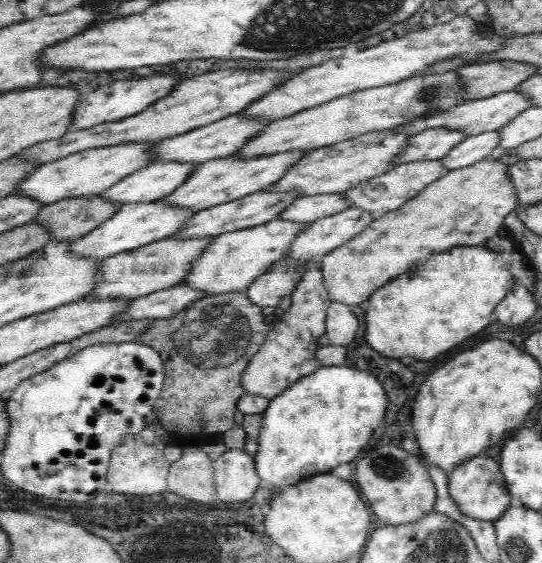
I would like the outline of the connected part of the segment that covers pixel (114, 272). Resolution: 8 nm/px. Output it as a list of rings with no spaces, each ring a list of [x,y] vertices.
[[[218,235],[204,237],[174,237],[158,239],[140,248],[116,253],[103,266],[104,283],[98,284],[94,294],[101,297],[142,297],[182,282],[192,275],[195,265],[214,244]]]

